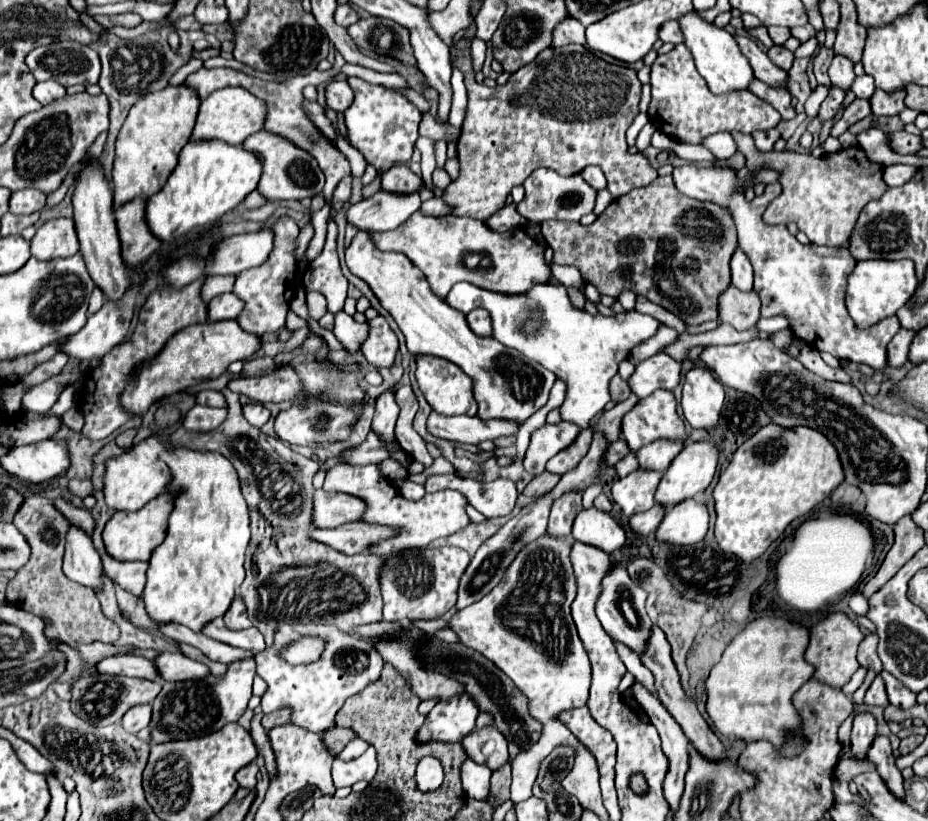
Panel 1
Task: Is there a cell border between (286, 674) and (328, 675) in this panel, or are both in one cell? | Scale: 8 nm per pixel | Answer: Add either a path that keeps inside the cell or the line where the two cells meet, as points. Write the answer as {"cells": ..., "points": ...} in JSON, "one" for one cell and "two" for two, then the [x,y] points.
{"cells":"one","points":[[307,673]]}

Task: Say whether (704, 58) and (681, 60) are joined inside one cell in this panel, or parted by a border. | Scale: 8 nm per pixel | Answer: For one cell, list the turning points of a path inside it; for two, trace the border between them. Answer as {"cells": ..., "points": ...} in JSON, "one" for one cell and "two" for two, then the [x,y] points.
{"cells":"two","points":[[684,43],[692,53],[699,75],[705,79],[709,89],[714,94],[722,95],[748,90]]}

